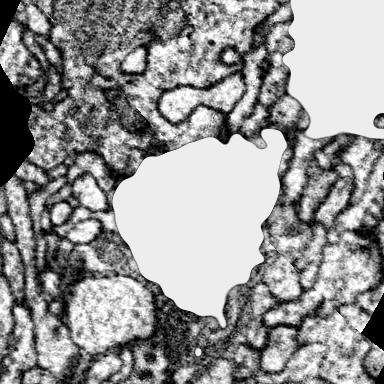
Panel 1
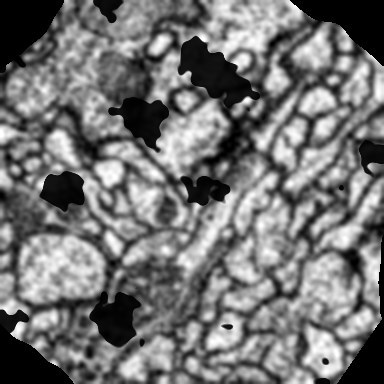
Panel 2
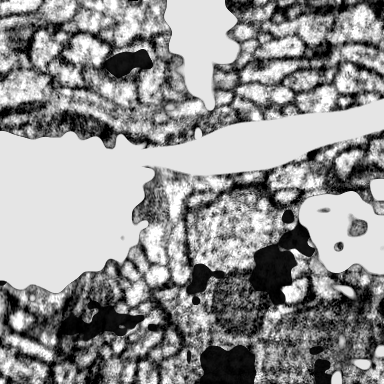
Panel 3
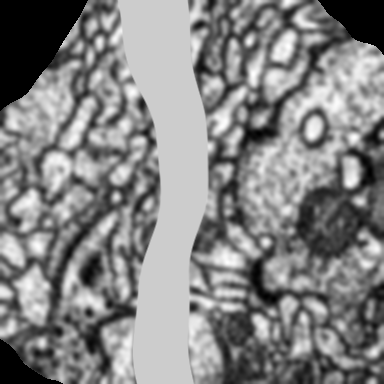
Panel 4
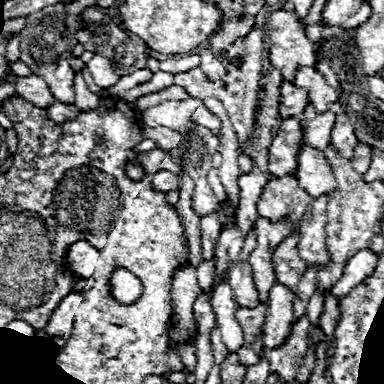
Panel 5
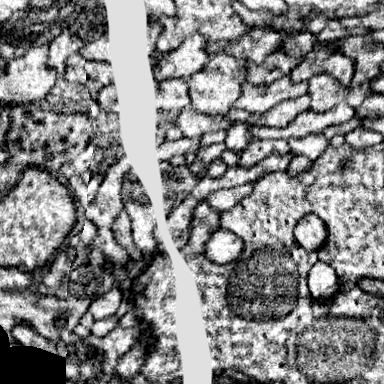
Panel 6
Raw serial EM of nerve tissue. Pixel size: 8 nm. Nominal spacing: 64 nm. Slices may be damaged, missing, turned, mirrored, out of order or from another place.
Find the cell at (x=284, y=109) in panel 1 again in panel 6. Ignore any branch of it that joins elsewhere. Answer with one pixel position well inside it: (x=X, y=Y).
(x=281, y=117)

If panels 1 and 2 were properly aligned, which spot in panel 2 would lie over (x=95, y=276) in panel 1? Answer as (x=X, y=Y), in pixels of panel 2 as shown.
(x=53, y=229)

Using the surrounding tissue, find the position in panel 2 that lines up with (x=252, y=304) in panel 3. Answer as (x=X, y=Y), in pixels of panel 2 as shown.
(x=132, y=70)

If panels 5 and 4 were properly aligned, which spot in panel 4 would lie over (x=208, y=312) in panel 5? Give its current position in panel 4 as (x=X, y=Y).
(x=244, y=79)

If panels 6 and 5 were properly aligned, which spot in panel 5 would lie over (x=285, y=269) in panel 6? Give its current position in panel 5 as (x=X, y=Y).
(x=104, y=226)

